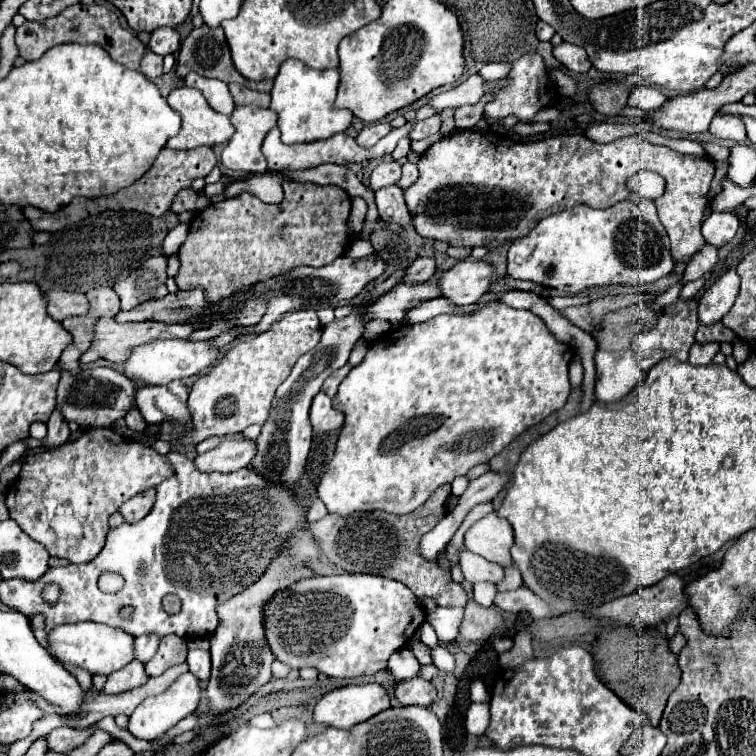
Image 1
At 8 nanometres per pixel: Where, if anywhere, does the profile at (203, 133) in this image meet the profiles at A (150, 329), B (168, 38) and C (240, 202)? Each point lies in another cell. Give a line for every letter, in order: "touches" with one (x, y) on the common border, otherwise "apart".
A: apart
B: apart
C: apart

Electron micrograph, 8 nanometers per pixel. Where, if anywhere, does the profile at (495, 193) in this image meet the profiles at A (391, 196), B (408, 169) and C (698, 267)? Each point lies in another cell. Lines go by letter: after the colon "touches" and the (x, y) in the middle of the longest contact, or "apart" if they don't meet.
A: touches (407, 207)
B: touches (417, 177)
C: touches (697, 251)

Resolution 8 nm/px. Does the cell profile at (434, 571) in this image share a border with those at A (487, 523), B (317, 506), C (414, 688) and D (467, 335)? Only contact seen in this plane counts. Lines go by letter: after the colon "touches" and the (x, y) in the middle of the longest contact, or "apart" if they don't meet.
A: apart
B: touches (317, 519)
C: apart
D: touches (390, 512)

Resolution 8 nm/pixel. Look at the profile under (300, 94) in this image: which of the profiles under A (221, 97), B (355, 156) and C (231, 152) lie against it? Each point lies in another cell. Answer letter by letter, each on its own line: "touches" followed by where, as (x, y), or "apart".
A: apart
B: touches (304, 142)
C: touches (276, 114)

